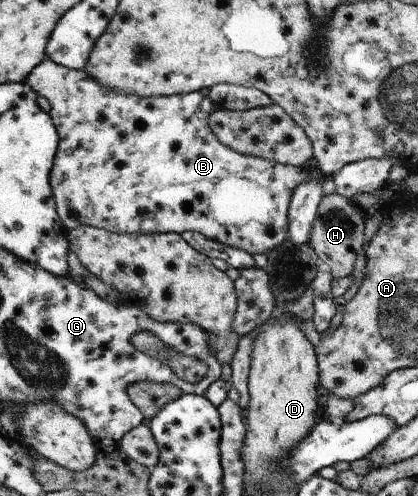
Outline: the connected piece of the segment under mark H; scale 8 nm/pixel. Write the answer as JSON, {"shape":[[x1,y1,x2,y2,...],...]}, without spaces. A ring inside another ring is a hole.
{"shape":[[337,193,323,196,319,202,310,242,318,257,329,265,333,279,351,276,359,251,365,243,365,218,366,215,352,205,348,198]]}

